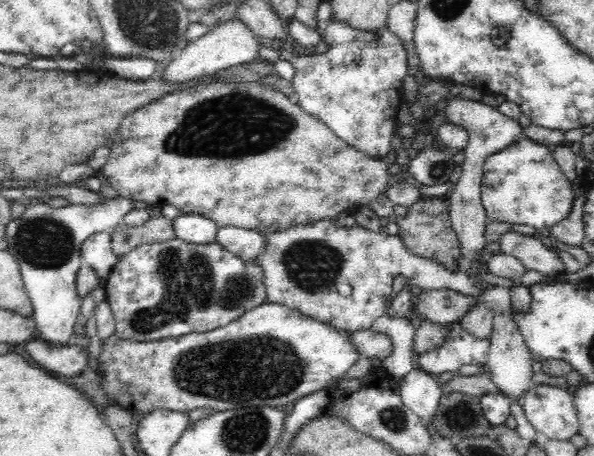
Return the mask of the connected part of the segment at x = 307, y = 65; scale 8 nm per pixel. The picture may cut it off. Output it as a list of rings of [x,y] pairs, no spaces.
[[[329,21],[320,35],[323,35],[323,41],[329,45],[329,51],[323,55],[315,53],[300,56],[296,49],[287,50],[283,47],[277,51],[281,61],[287,61],[294,67],[292,84],[296,91],[296,102],[347,144],[372,158],[382,160],[391,151],[396,114],[403,102],[400,93],[404,77],[408,73],[407,51],[403,43],[385,26],[379,30],[356,30],[346,23]]]

